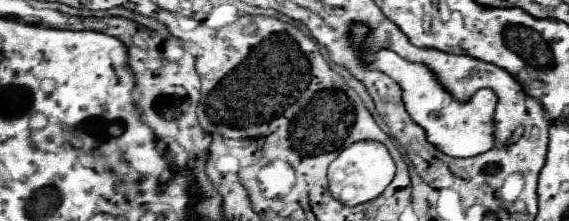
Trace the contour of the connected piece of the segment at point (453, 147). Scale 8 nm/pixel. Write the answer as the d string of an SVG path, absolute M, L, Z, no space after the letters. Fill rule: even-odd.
M380 49L376 53L362 53L362 55L368 59L370 69L384 71L398 85L402 85L402 99L404 99L406 111L411 119L426 131L428 143L432 143L438 151L450 157L474 157L494 146L493 117L496 95L490 89L479 90L468 101L458 102L446 91L446 87L442 87L442 83L438 83L438 77L434 75L434 71L430 71L424 63L410 63L398 57L390 49Z

